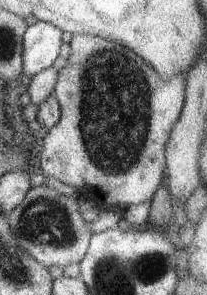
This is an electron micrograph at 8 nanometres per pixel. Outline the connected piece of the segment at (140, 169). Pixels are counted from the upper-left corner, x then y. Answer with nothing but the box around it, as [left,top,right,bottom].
[37,33,185,213]

